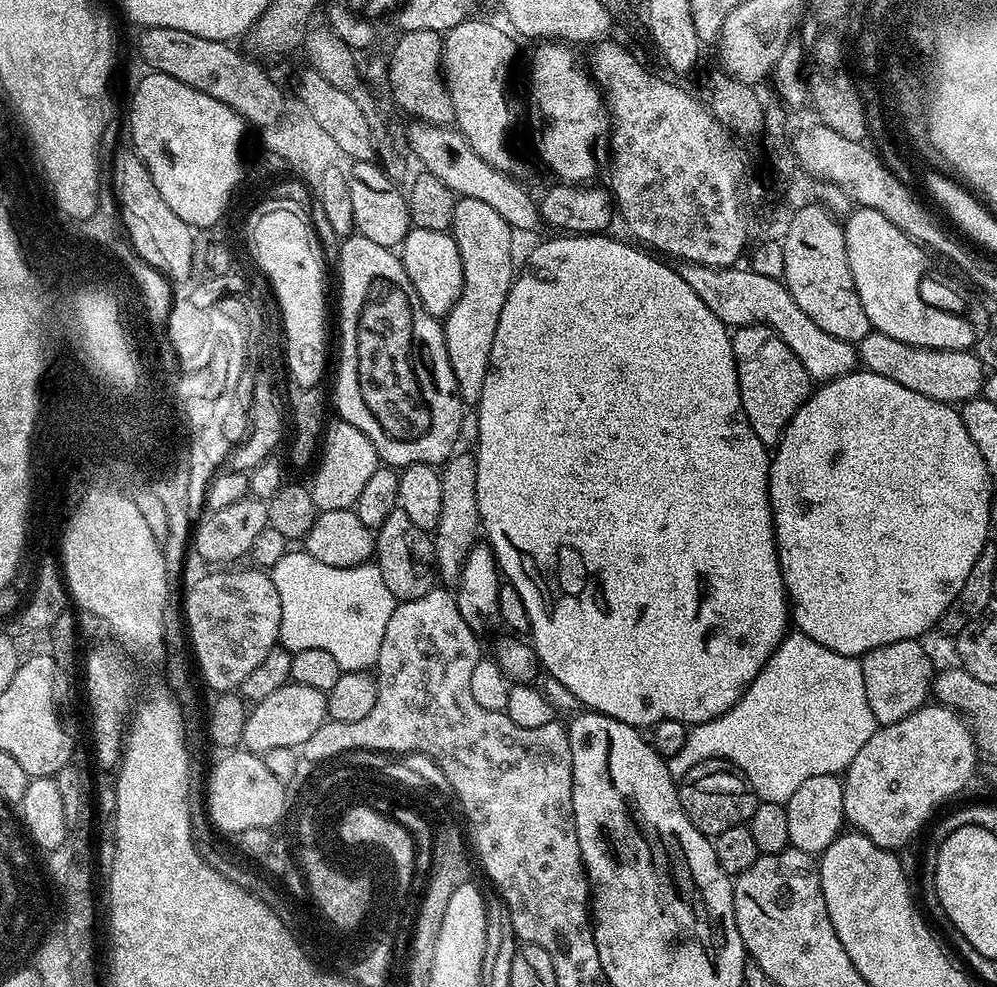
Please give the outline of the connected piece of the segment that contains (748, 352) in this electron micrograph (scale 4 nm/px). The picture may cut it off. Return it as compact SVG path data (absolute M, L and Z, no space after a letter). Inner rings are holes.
M746 324L737 327L731 337L740 401L750 430L754 430L766 446L775 446L784 437L786 426L796 411L812 395L814 381L806 374L802 362L798 362L794 350L786 346L773 328L764 324Z

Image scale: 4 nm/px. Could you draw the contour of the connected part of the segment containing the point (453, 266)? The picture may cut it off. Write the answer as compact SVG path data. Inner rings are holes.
M412 228L404 239L398 255L404 262L404 269L414 282L414 290L418 290L418 298L422 298L422 306L432 316L443 318L458 302L464 292L464 275L462 274L462 258L458 254L456 239L451 231L422 230Z

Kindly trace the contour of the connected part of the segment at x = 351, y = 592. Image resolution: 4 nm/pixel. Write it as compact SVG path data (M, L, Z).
M290 550L270 570L278 598L282 602L279 643L294 653L298 650L327 650L346 672L363 672L376 663L386 622L398 601L386 590L375 563L356 568L326 566L307 551Z

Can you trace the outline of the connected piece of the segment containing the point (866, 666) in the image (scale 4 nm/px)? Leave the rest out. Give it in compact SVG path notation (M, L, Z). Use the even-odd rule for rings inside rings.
M919 639L899 640L871 648L859 657L862 682L866 682L866 702L874 710L877 725L893 724L924 707L930 696L934 667Z

